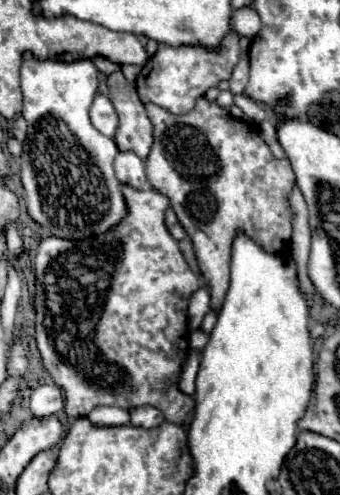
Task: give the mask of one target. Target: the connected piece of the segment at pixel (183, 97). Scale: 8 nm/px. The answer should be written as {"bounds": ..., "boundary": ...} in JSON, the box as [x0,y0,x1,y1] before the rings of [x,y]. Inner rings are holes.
{"bounds":[137,30,239,114],"boundary":[[[231,30],[219,50],[207,50],[199,46],[179,46],[171,48],[167,44],[159,44],[155,56],[147,60],[143,66],[143,74],[137,78],[137,94],[143,104],[153,102],[165,108],[171,114],[187,114],[195,108],[197,98],[201,98],[211,86],[217,86],[219,80],[229,80],[233,66],[239,58],[239,36]]]}

